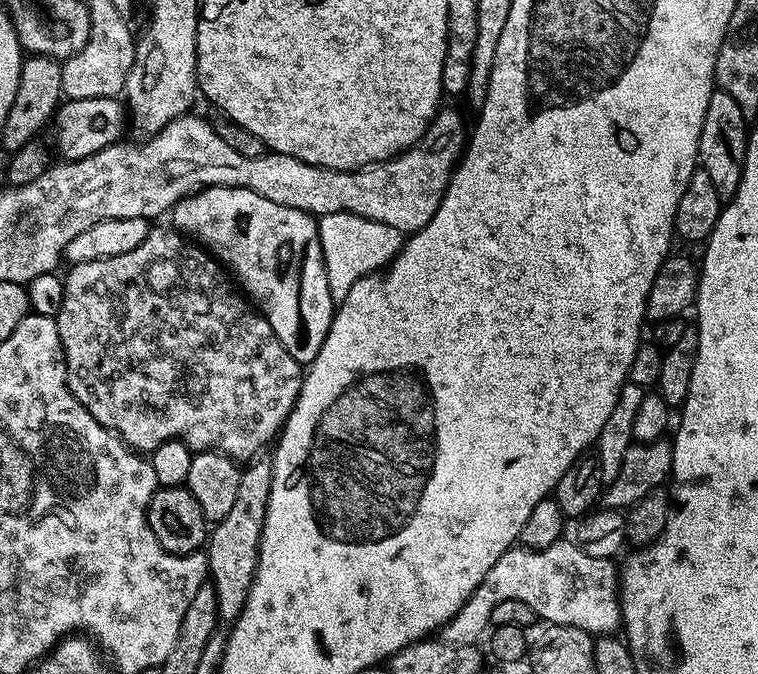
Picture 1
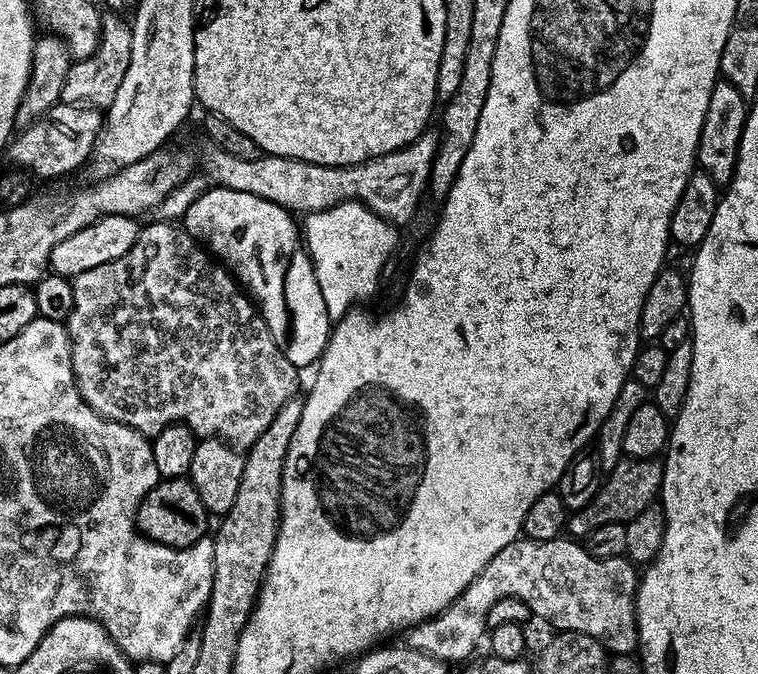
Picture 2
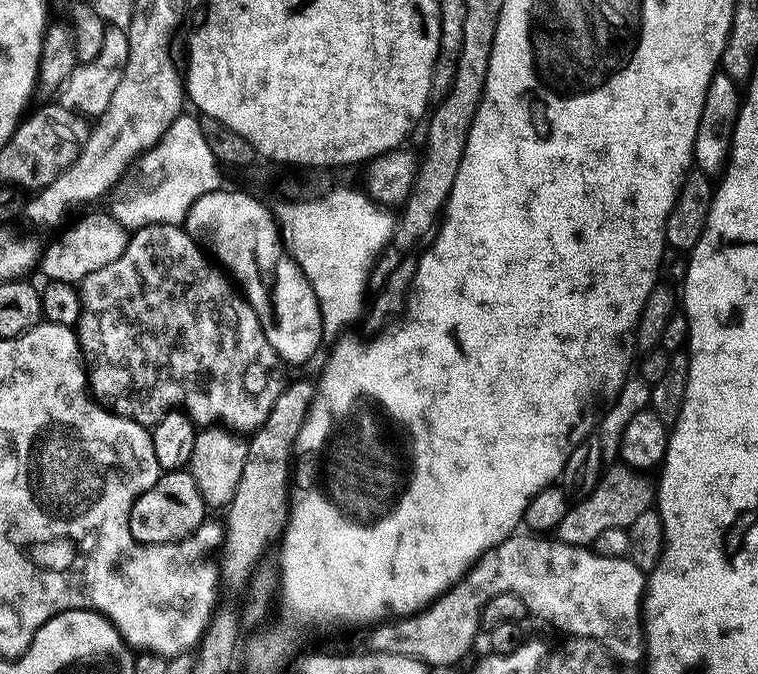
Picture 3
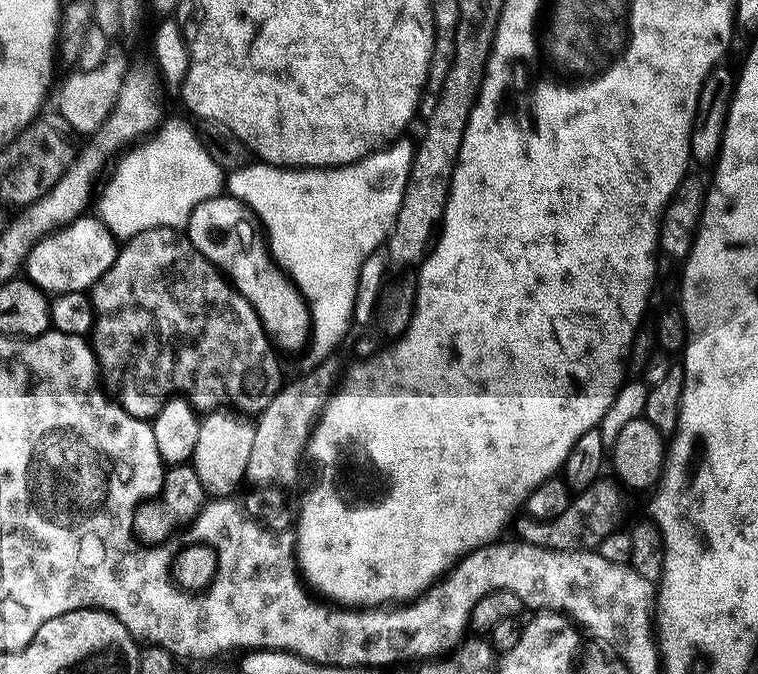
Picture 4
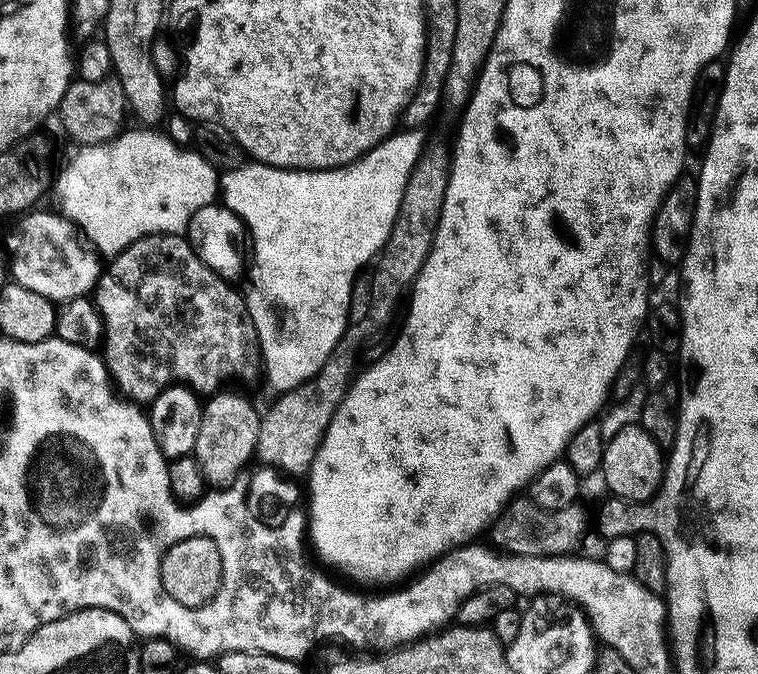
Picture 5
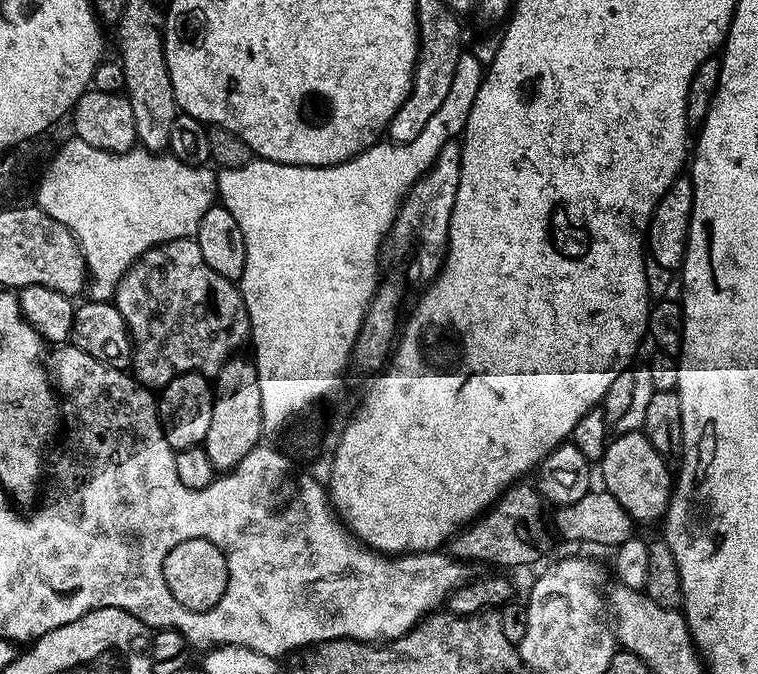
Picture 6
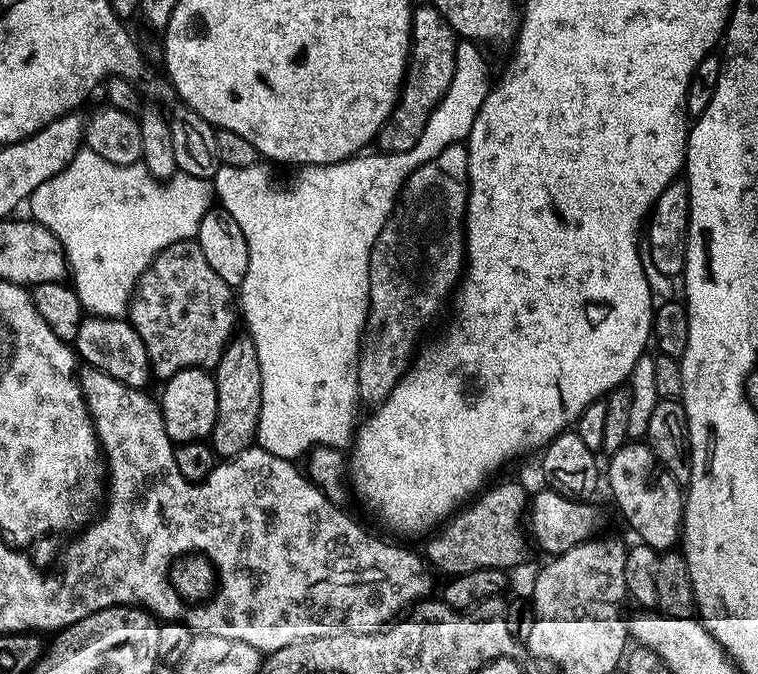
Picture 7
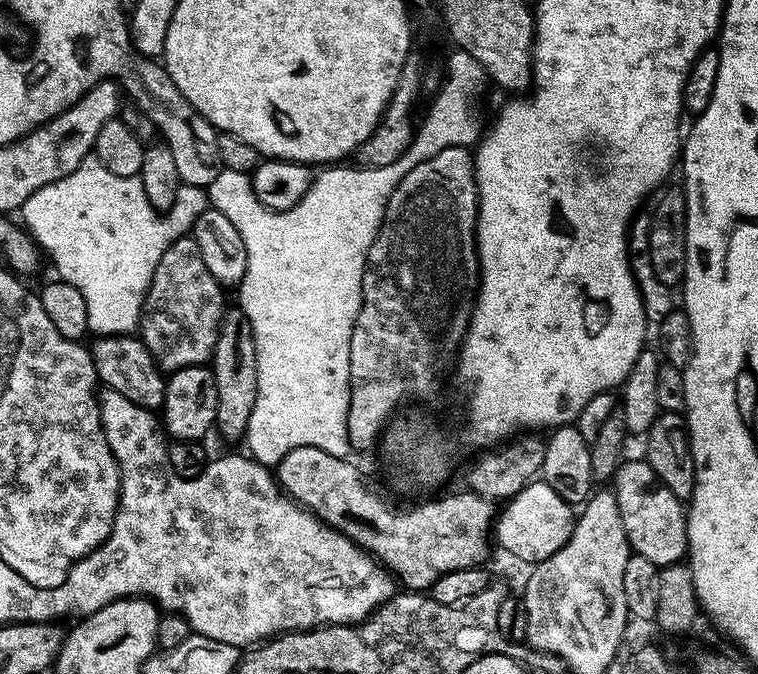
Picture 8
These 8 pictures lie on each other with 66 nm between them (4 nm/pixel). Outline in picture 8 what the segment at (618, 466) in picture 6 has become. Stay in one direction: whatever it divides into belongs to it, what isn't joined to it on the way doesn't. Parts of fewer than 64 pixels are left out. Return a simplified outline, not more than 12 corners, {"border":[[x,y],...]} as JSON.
{"border":[[647,459],[614,491],[629,549],[658,566],[688,555],[685,505]]}

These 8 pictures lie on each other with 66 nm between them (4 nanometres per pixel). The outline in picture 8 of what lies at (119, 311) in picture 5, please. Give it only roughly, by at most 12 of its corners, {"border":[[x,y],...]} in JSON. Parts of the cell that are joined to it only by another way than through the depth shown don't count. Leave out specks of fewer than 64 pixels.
{"border":[[191,235],[148,287],[138,329],[161,369],[211,361],[226,311]]}

